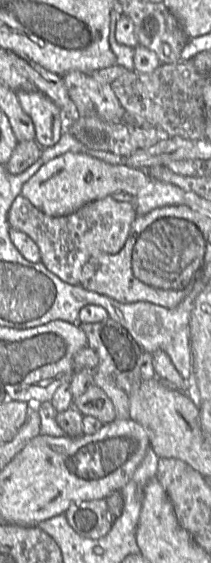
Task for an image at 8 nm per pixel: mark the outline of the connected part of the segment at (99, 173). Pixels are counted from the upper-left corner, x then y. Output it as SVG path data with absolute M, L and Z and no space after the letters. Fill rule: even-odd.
M67 152L42 165L23 185L21 195L50 216L65 216L92 201L124 191L134 198L152 179L145 170L126 164L109 164L87 153Z

